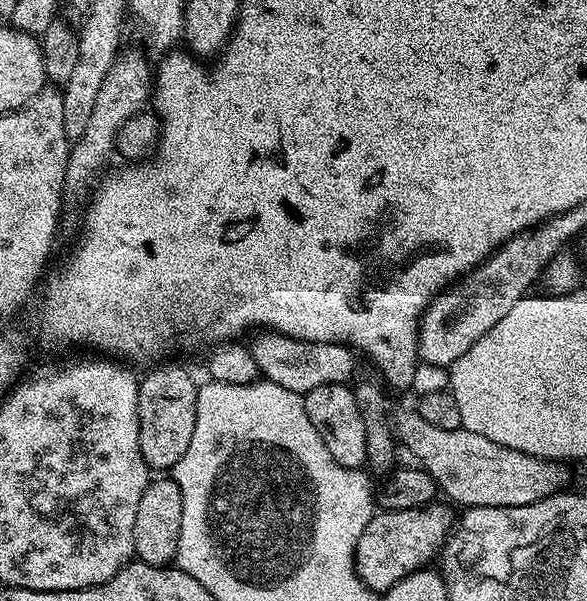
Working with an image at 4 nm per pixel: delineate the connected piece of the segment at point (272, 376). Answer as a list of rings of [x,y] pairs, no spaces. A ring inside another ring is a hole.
[[[271,330],[257,331],[252,338],[250,347],[257,373],[265,380],[283,386],[285,390],[294,390],[303,394],[315,390],[318,386],[348,384],[352,380],[350,378],[356,364],[352,361],[353,349],[347,344],[306,342]]]

